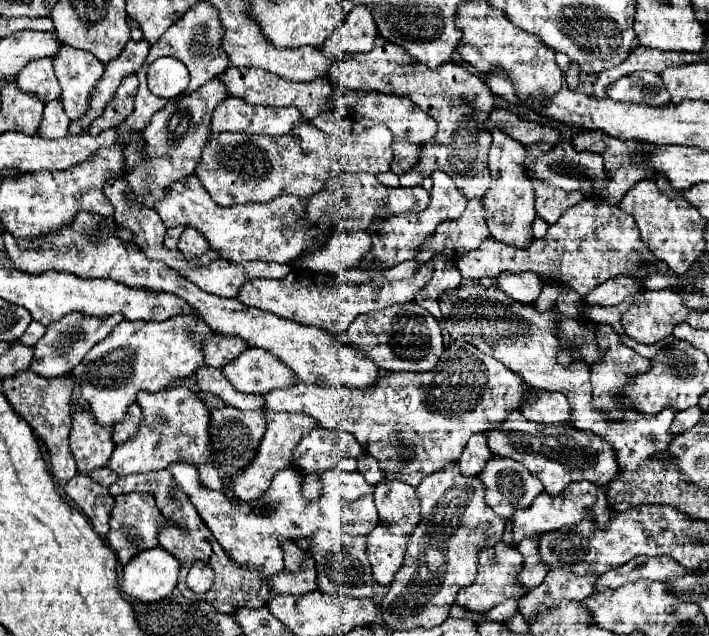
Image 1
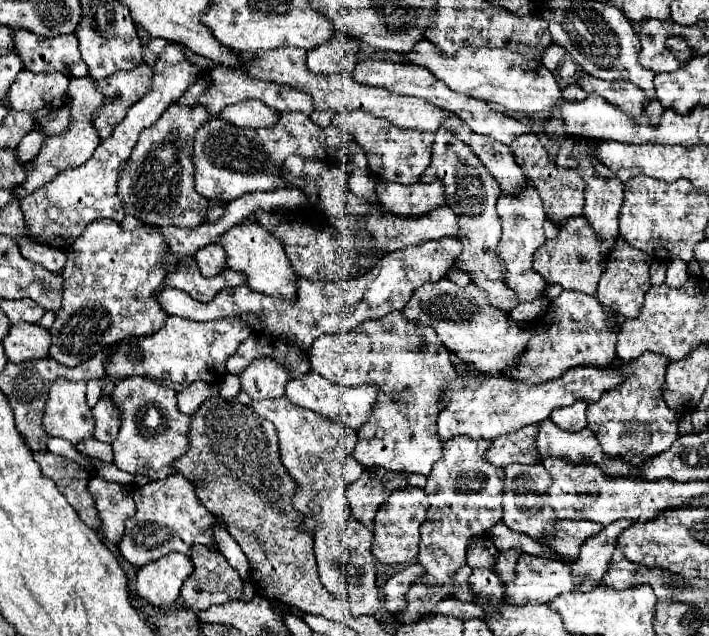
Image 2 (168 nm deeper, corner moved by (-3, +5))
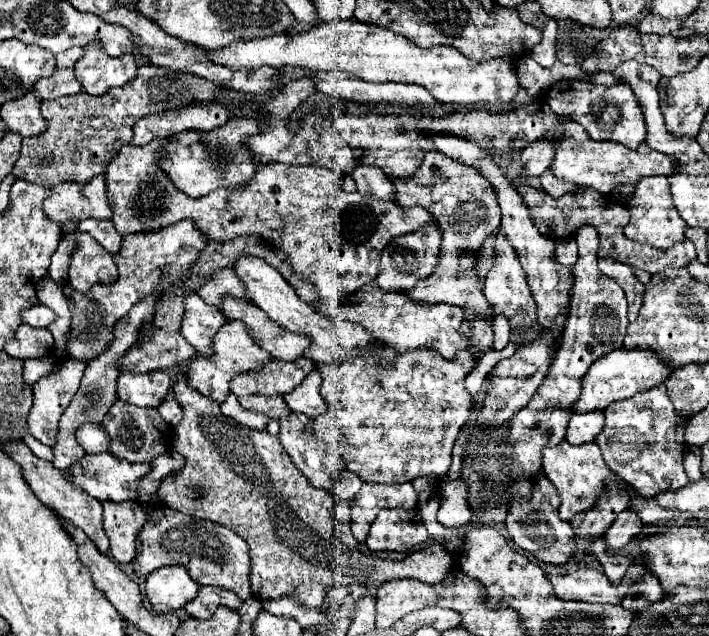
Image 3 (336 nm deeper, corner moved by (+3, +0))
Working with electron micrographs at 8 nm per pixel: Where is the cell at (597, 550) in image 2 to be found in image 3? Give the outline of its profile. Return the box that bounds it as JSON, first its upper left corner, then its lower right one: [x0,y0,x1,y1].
[604,509,644,549]

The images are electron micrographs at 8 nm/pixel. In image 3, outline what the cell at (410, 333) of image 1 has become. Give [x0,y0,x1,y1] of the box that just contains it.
[310,351,476,483]

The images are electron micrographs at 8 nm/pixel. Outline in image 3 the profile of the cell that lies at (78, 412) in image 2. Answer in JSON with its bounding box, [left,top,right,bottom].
[28,359,86,447]

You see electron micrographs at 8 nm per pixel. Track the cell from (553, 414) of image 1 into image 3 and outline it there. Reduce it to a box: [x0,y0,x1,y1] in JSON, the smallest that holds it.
[566,411,604,445]

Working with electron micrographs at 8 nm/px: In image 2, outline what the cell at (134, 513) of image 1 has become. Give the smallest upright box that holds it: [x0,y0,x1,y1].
[118,474,214,568]

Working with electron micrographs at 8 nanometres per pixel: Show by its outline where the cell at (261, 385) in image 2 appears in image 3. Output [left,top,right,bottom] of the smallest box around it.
[238,395,292,421]

